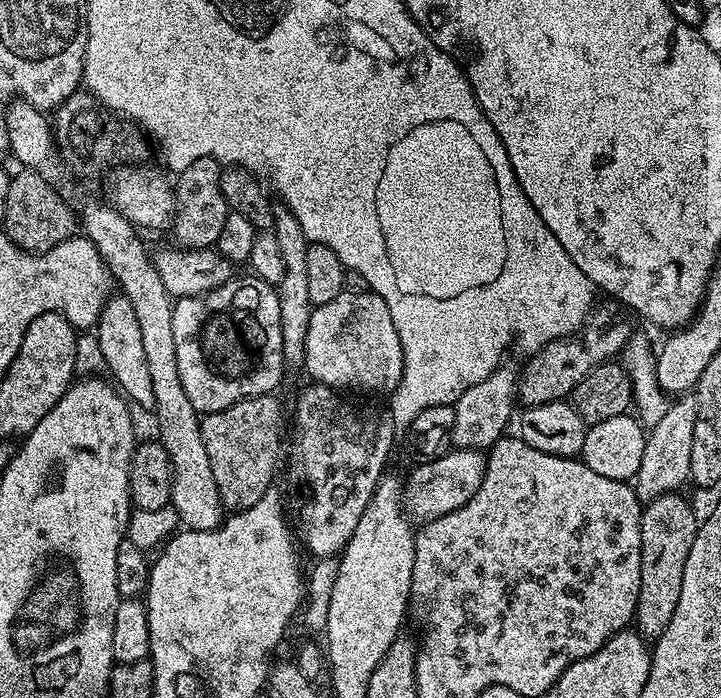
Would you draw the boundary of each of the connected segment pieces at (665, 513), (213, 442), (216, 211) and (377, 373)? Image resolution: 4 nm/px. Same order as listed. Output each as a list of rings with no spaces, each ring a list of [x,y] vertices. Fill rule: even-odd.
[[[668,492],[665,496],[656,496],[643,505],[640,513],[640,533],[642,534],[642,578],[638,586],[638,602],[634,617],[635,631],[645,641],[654,642],[670,626],[670,618],[674,618],[674,606],[678,606],[678,594],[682,594],[682,570],[686,570],[686,558],[690,558],[690,546],[694,546],[698,516],[696,512],[676,492]]]
[[[272,394],[251,396],[228,408],[209,412],[200,421],[221,505],[232,512],[252,508],[273,487],[276,463],[280,460],[280,439],[284,436],[284,408],[276,398]]]
[[[207,156],[198,158],[186,166],[175,177],[176,214],[172,217],[170,232],[176,235],[175,243],[187,250],[189,248],[212,248],[222,234],[222,226],[226,226],[229,206],[222,194],[220,161]]]
[[[345,290],[330,302],[315,305],[306,334],[303,367],[308,368],[315,383],[327,384],[330,388],[391,393],[400,385],[404,359],[398,330],[394,330],[394,318],[390,318],[386,302],[371,290]]]

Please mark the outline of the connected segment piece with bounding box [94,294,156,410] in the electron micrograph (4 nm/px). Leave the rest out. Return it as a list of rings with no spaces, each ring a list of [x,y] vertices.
[[[123,294],[109,295],[100,312],[100,318],[94,325],[95,332],[97,338],[100,339],[100,356],[104,359],[105,366],[112,371],[111,379],[118,385],[119,391],[137,409],[138,407],[155,409],[154,385],[150,382],[150,369],[146,366],[146,349],[142,346],[142,329],[138,326],[134,306],[130,306],[130,302]]]

